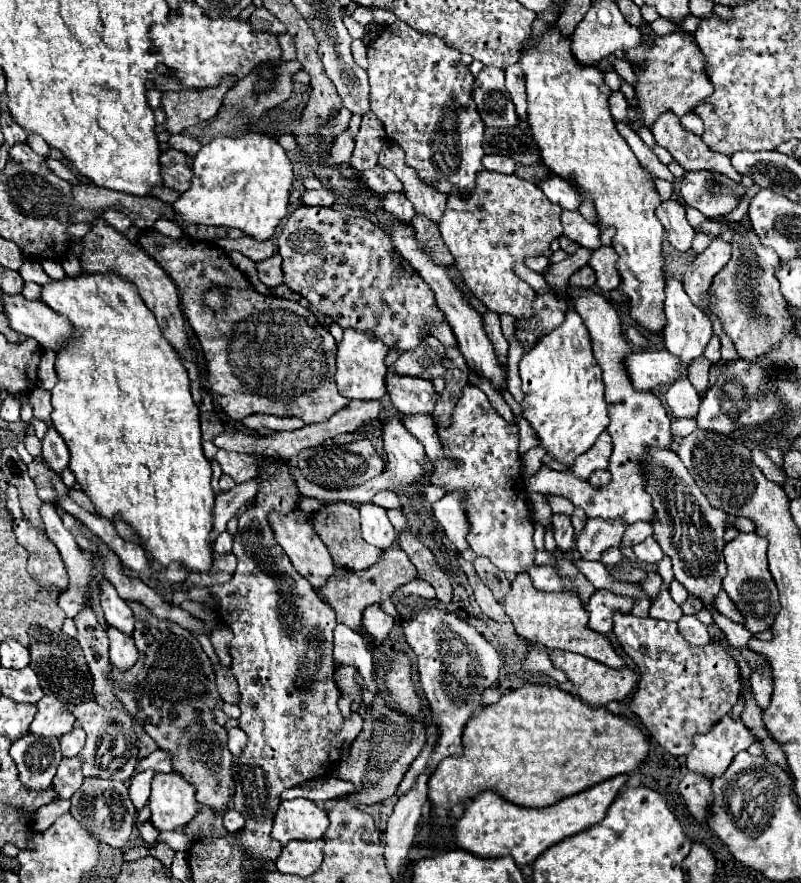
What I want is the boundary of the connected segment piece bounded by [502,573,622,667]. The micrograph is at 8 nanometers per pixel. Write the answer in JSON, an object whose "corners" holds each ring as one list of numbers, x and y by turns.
{"corners":[[518,573,512,581,512,587,508,595,502,599,502,607,506,615,510,617,516,633,520,639,532,645,544,645,548,649,564,649,572,653,586,655,590,659,596,659,608,667,622,667,622,659,616,655,612,643,600,635,594,633,588,627,588,611,584,609,580,597,572,591,562,593,546,593,538,591,532,585,532,579,526,573]]}

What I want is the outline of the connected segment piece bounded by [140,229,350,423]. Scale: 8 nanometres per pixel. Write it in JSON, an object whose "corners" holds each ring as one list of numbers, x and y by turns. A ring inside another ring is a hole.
{"corners":[[148,229,140,235,142,249,172,277,178,287,184,317,190,323,194,335,200,341,204,353,204,385,214,393,216,407,226,413,232,421,242,421,254,413,272,413,278,417,300,417,304,423,322,423,330,419,336,411,344,409,350,401,340,395,334,375,336,375,336,341,330,331,320,323,310,323,304,315,304,307,298,301,264,295,258,293,250,281,230,263,228,253,224,249,210,247,194,247,194,243,186,243,182,247,184,255,168,257,166,255,166,237,154,237],[206,285,230,285,230,305,226,305,226,313,214,313,202,305,202,289]]}

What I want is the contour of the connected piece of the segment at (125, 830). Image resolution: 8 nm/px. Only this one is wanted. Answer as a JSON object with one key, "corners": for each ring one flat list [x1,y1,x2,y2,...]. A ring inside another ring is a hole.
{"corners":[[86,777,80,791,72,795,72,807,70,811,80,817,80,821,86,825,86,829,92,829,92,833,98,833,98,839,112,847,124,847,136,821,136,809,130,801,128,787,122,781,110,781,100,777],[86,817,86,819,82,819]]}

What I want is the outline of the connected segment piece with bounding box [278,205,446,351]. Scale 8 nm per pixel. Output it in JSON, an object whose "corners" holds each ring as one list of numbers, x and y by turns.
{"corners":[[298,207,286,221,278,237,278,253,282,255,284,285,306,297,312,309,328,315,340,327,376,333,378,339,386,341,390,349,408,351,418,347,446,317,434,301,432,289,398,257,390,245,390,237,378,225,366,217,348,217,334,211,332,207]]}

